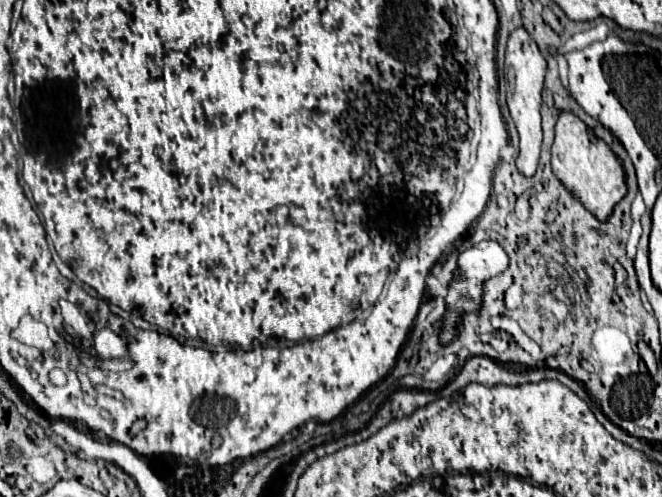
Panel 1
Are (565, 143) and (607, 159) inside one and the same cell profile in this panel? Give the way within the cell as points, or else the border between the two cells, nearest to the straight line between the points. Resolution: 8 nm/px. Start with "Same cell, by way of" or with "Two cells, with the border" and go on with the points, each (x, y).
Same cell, by way of (598, 169)

